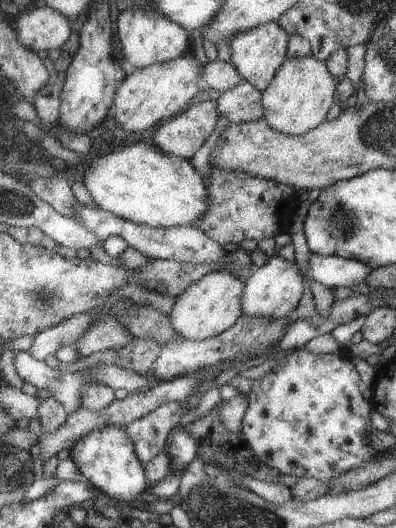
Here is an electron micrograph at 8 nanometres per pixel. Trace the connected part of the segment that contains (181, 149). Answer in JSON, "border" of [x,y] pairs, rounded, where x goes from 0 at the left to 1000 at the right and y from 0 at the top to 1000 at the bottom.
{"border":[[[540,186],[487,193],[462,212],[455,212],[447,220],[434,220],[432,227],[409,231],[384,256],[386,275],[407,288],[477,303],[503,277],[513,273],[518,261],[538,250],[543,235],[548,235],[548,206],[551,199]]]}

